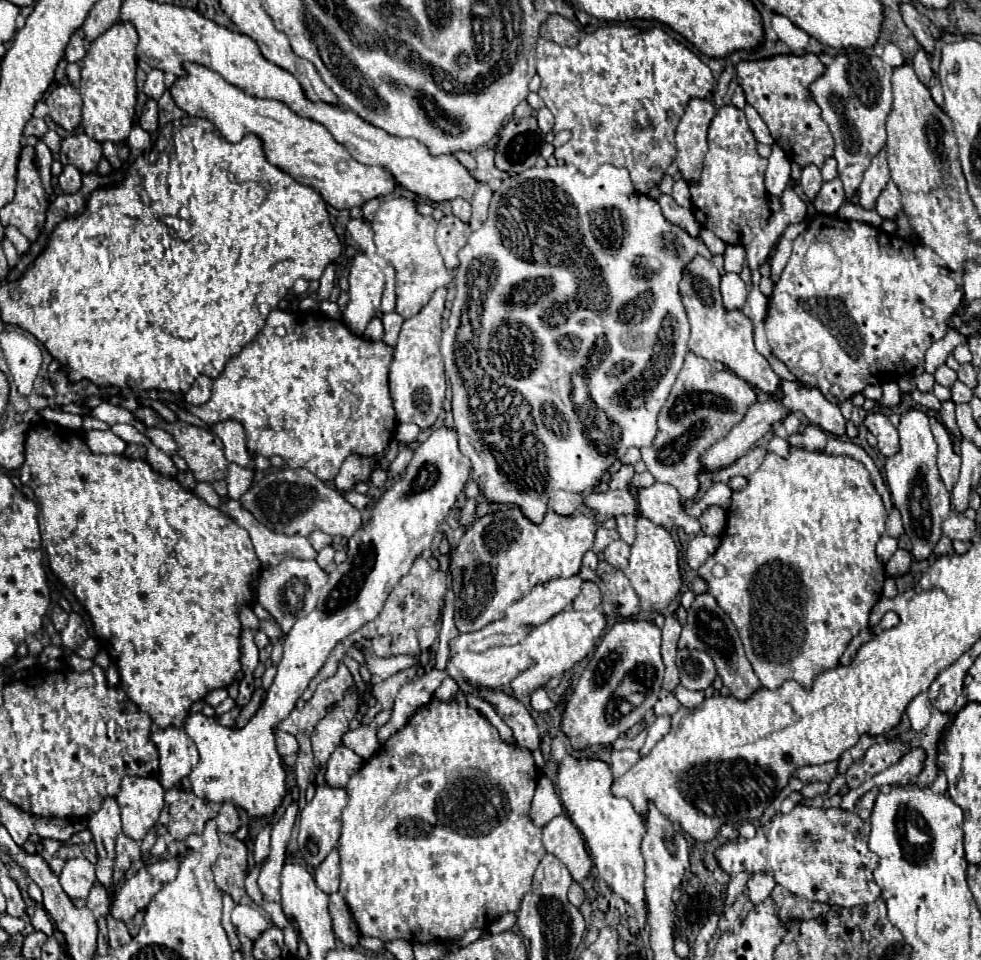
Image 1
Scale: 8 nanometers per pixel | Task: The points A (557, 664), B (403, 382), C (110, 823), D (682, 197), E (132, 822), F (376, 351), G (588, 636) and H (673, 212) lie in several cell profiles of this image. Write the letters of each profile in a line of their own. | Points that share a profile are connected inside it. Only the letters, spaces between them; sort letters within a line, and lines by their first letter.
A G
B
C
D
E
F
H

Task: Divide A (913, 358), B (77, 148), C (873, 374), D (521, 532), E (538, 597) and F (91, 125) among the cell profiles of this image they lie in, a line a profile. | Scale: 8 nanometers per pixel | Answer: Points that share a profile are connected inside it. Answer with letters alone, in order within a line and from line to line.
A C
B
D
E
F

